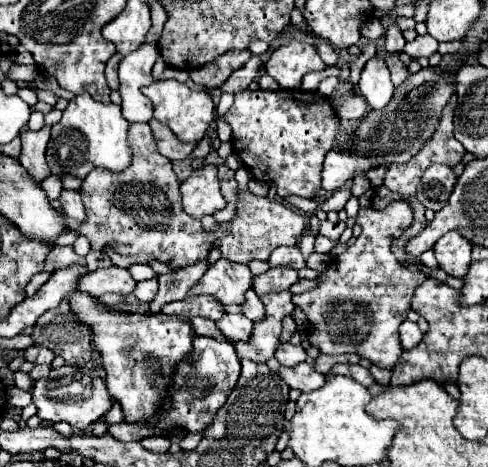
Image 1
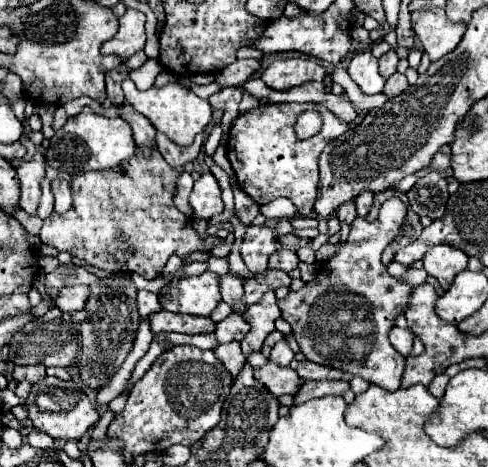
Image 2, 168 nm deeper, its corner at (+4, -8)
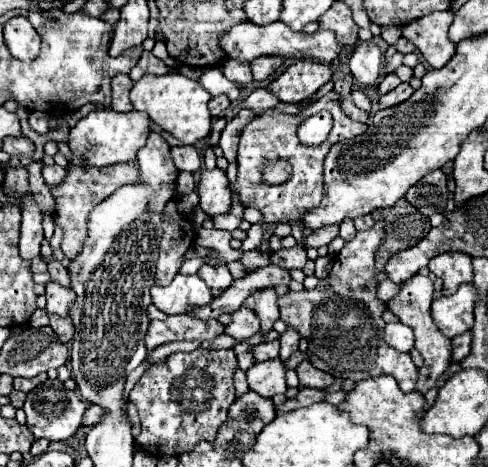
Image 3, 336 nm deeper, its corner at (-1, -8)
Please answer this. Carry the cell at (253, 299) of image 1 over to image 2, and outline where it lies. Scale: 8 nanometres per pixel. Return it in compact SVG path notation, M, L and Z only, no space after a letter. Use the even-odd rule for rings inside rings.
M225 274L225 276L221 276L221 296L223 296L223 300L233 308L233 312L235 314L239 314L239 316L245 316L245 310L247 310L247 306L237 306L237 302L243 298L243 278L237 278L237 276L233 276L233 274Z

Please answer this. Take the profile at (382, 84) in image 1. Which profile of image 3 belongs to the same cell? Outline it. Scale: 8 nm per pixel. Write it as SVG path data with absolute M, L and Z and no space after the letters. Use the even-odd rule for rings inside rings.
M362 42L354 48L350 58L352 76L362 84L374 88L382 70L382 52L374 42Z

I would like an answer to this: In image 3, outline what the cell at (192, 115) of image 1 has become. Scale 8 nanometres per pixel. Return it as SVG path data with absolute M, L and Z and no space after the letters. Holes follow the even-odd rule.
M168 72L164 76L144 74L142 80L138 80L130 90L130 100L136 110L148 112L152 122L156 122L160 128L164 128L184 144L194 144L210 134L212 116L206 106L210 94L198 80L190 80L180 72Z

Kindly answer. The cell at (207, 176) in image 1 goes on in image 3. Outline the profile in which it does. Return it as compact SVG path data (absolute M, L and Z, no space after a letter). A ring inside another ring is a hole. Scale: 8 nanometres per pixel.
M220 168L204 170L198 182L198 196L200 196L200 208L210 218L218 214L228 214L232 206L232 194L226 172Z

